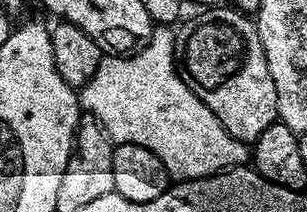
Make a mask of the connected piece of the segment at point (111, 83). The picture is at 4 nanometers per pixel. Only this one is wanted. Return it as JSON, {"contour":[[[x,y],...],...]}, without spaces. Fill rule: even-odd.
{"contour":[[[156,27],[151,33],[150,42],[134,54],[104,55],[97,74],[78,89],[77,95],[82,111],[94,117],[115,144],[145,146],[145,150],[161,158],[168,177],[176,181],[203,180],[206,176],[216,176],[219,172],[248,163],[248,145],[227,133],[225,126],[217,122],[213,110],[209,110],[209,106],[205,106],[205,102],[193,94],[193,90],[177,71],[177,36],[170,27]]]}

